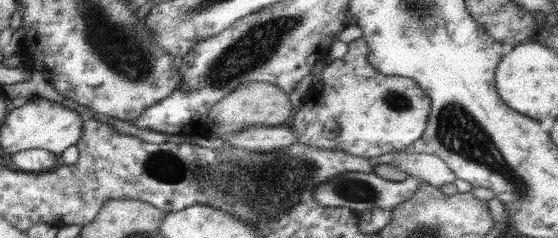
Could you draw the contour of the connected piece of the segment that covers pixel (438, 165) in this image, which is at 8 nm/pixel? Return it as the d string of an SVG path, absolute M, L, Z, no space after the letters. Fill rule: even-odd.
M399 151L391 163L407 173L407 176L413 175L417 181L429 183L433 187L441 188L456 179L447 163L434 154Z

